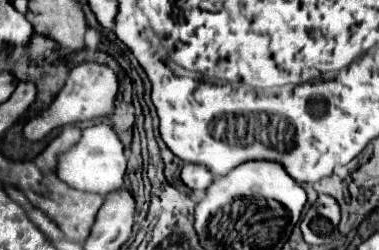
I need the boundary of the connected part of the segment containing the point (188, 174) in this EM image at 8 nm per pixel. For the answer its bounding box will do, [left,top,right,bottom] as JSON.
[182,164,214,190]

